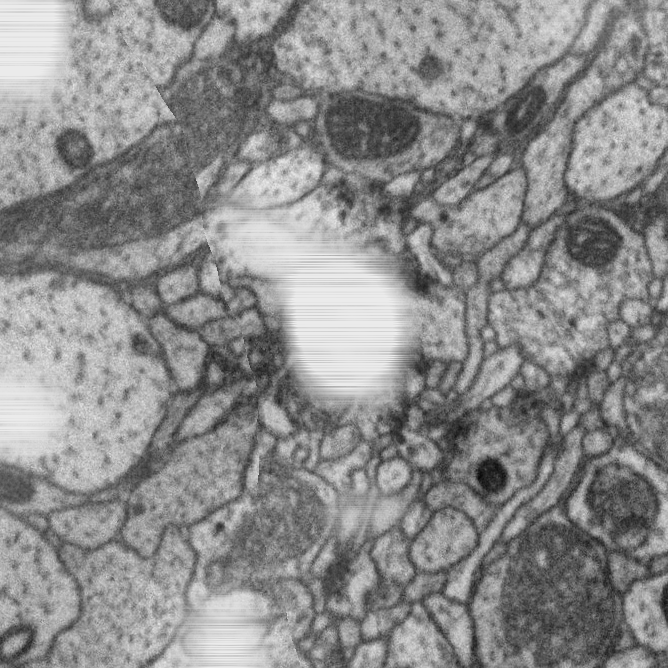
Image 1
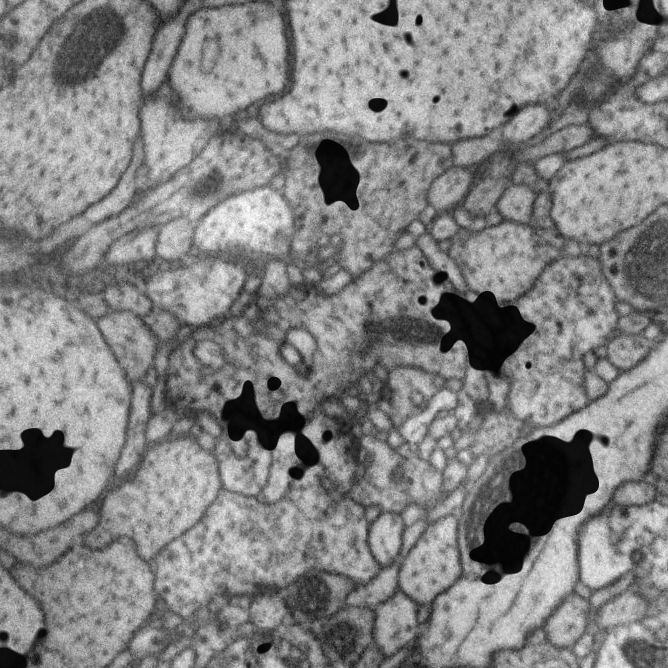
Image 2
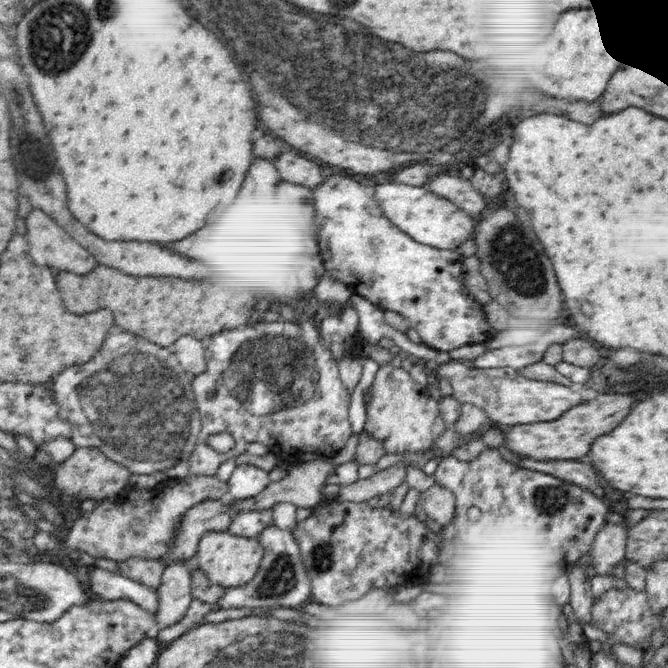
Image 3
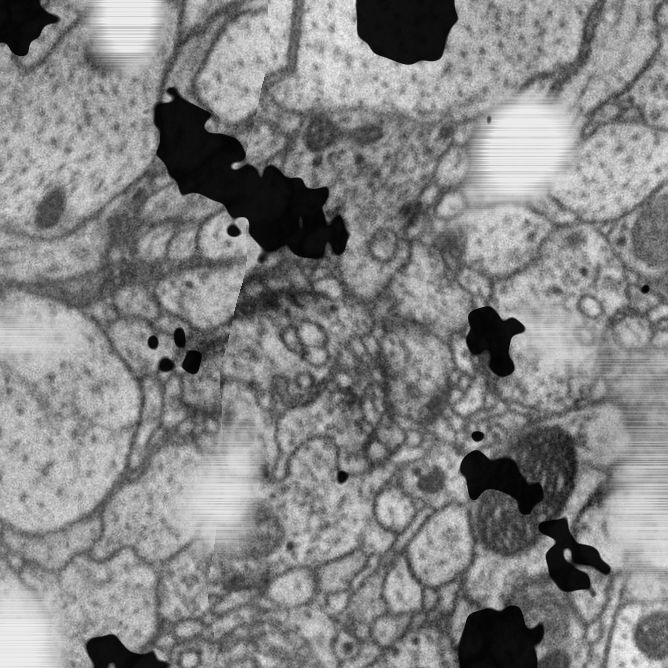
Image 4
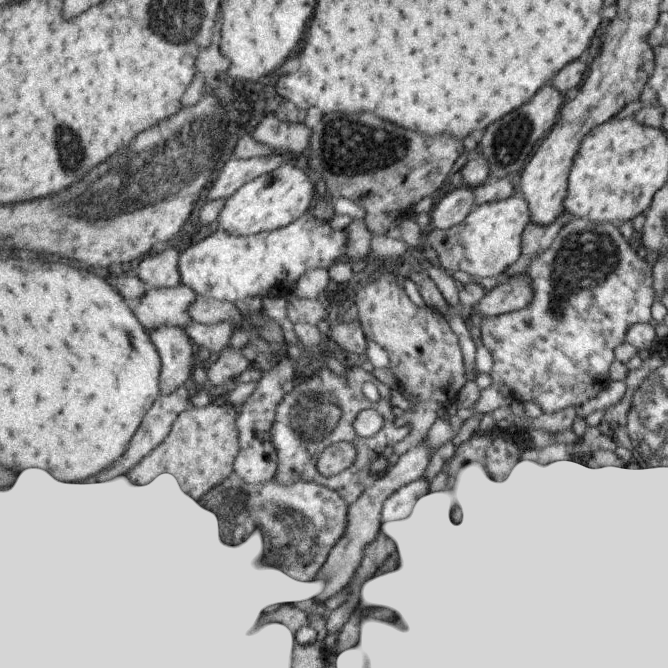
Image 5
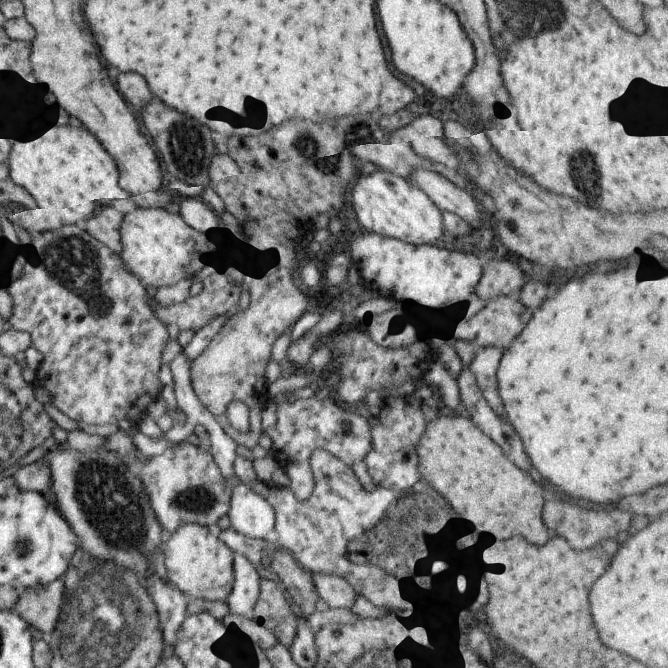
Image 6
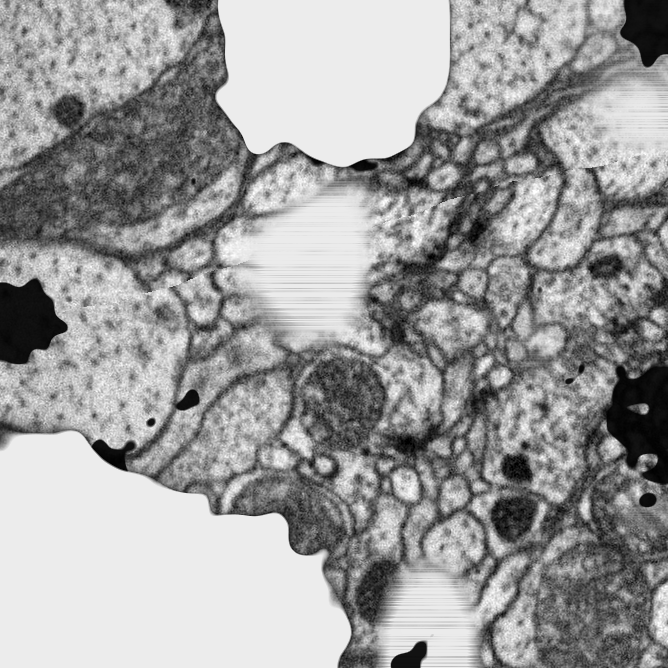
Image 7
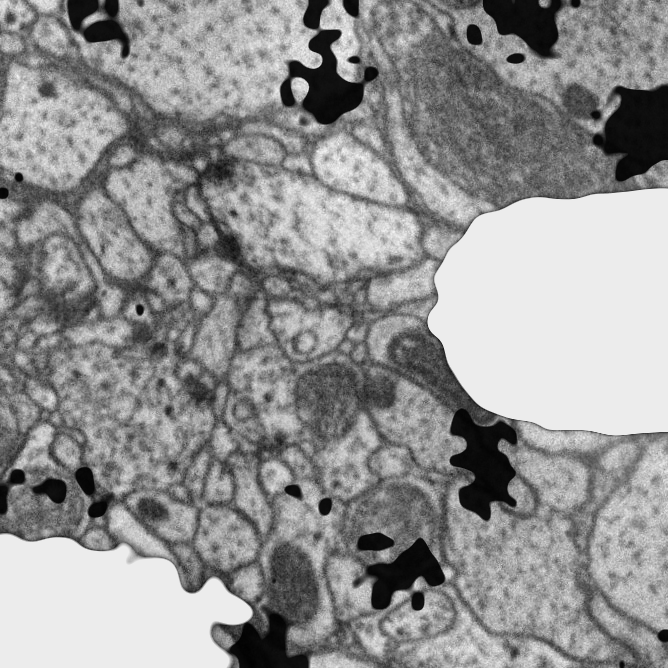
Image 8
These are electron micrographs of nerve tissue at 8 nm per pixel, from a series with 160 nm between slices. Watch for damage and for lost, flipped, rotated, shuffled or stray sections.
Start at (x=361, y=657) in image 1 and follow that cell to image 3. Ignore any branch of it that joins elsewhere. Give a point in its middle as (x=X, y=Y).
(x=108, y=587)

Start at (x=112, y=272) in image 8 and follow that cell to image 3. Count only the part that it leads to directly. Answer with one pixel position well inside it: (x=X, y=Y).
(x=570, y=436)

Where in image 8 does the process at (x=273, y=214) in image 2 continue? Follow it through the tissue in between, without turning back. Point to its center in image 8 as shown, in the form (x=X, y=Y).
(x=344, y=166)

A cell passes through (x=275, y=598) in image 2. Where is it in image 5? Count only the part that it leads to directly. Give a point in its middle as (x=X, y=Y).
(x=365, y=520)

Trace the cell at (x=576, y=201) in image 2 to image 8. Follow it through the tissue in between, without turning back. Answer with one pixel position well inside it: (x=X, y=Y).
(x=50, y=135)

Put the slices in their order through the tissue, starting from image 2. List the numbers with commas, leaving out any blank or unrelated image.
2, 4, 6, 5, 1, 3, 7, 8

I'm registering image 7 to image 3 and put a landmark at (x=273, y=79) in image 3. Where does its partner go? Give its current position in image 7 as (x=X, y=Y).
(x=84, y=227)

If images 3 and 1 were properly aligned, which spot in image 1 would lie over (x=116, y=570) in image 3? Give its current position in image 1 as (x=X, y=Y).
(x=381, y=633)

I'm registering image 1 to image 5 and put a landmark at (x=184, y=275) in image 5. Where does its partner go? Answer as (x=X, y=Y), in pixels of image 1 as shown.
(x=189, y=293)

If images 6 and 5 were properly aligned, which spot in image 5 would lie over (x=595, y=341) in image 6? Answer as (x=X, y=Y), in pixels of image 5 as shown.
(x=54, y=339)

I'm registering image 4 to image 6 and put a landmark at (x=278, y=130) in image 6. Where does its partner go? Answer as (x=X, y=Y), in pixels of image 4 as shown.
(x=408, y=117)

